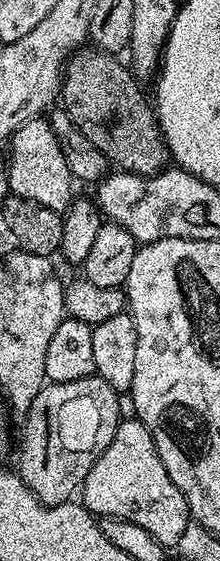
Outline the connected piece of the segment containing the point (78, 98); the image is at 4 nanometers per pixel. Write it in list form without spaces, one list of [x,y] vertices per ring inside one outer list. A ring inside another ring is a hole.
[[[92,45],[74,51],[65,64],[61,80],[59,99],[62,104],[65,102],[63,111],[110,164],[118,163],[120,170],[135,175],[158,175],[170,162],[169,148],[161,137],[154,108],[141,92],[142,84],[132,70],[117,59],[120,58],[116,54]]]

